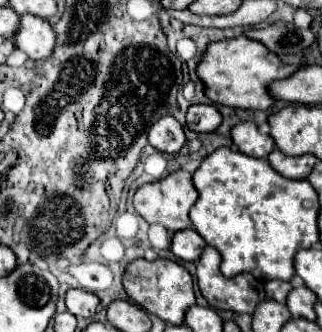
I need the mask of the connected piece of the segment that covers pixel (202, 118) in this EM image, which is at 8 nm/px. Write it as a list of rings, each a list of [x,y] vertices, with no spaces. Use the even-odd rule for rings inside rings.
[[[191,105],[187,109],[187,127],[197,133],[213,133],[221,125],[221,113],[215,105]]]

